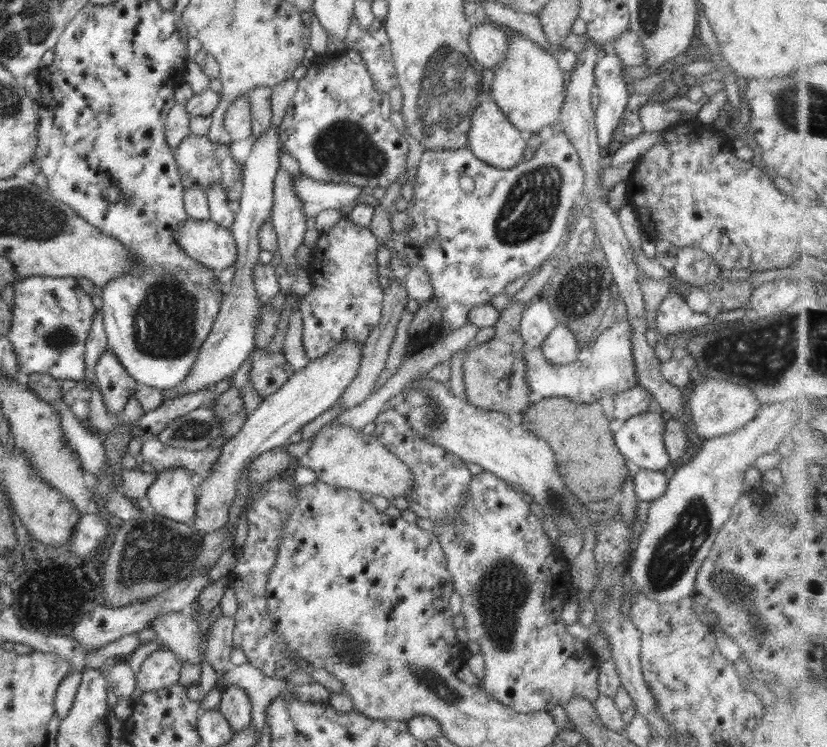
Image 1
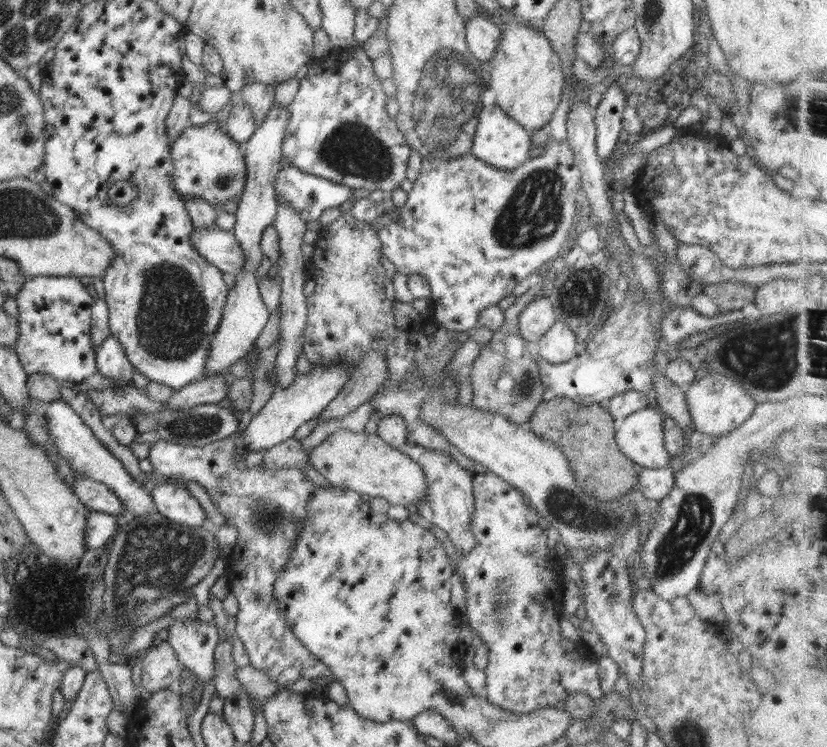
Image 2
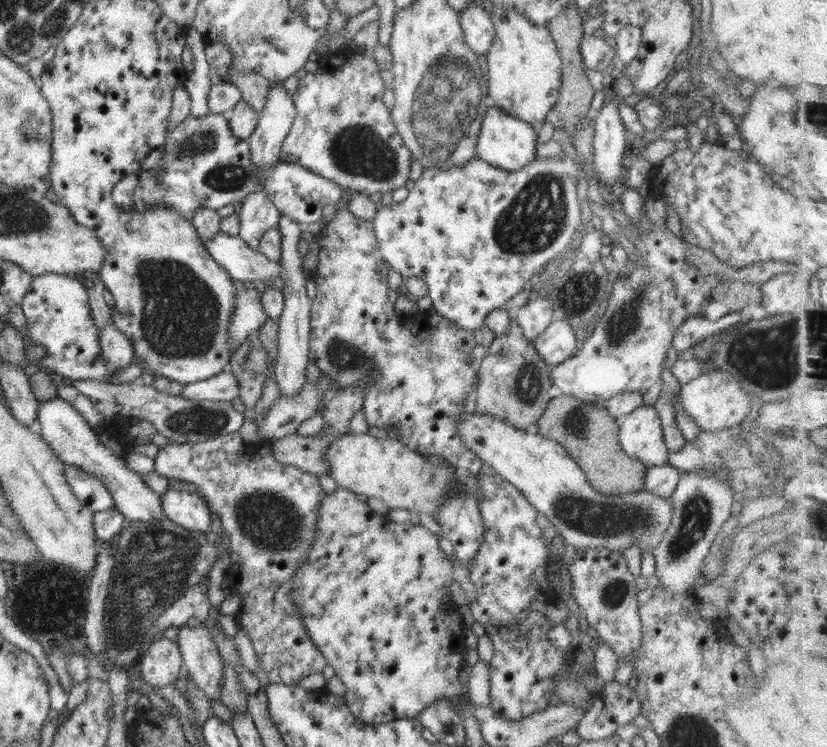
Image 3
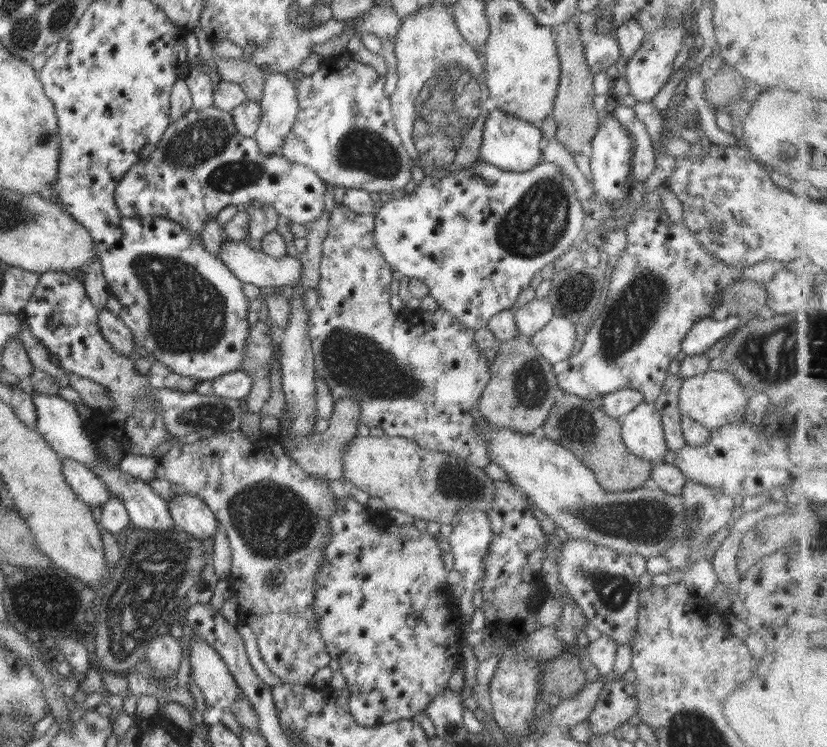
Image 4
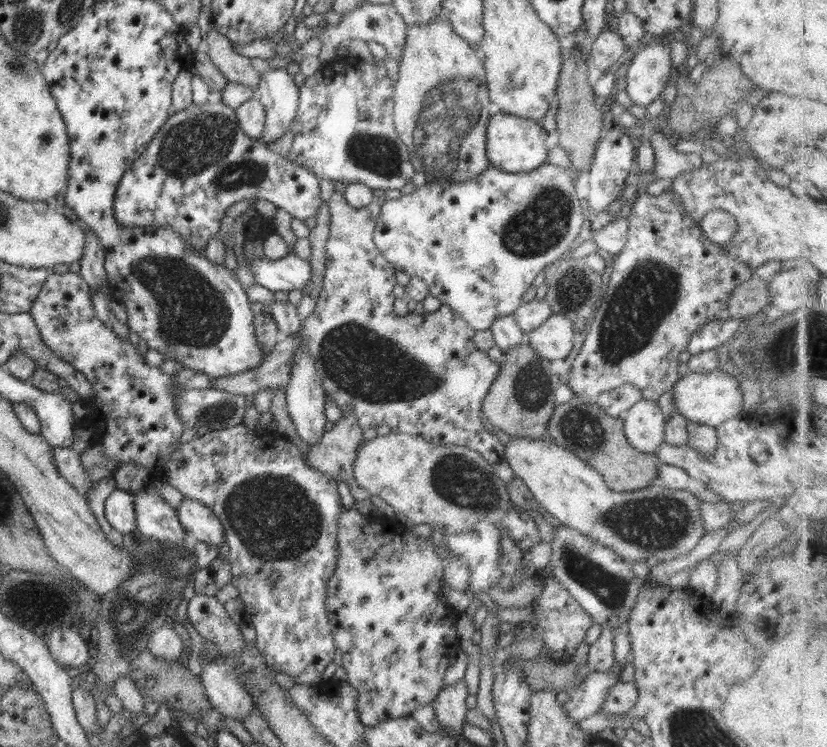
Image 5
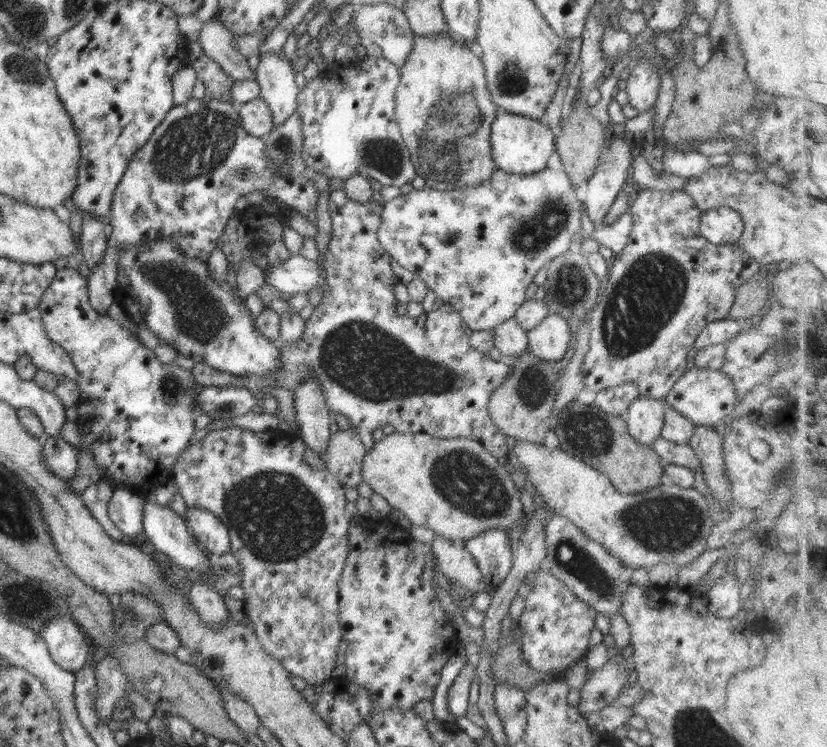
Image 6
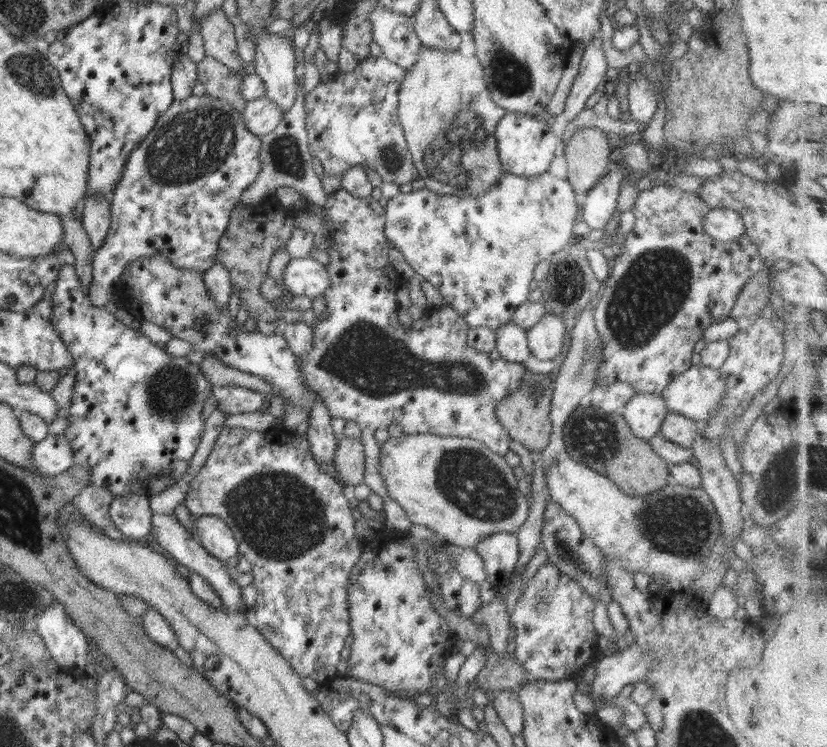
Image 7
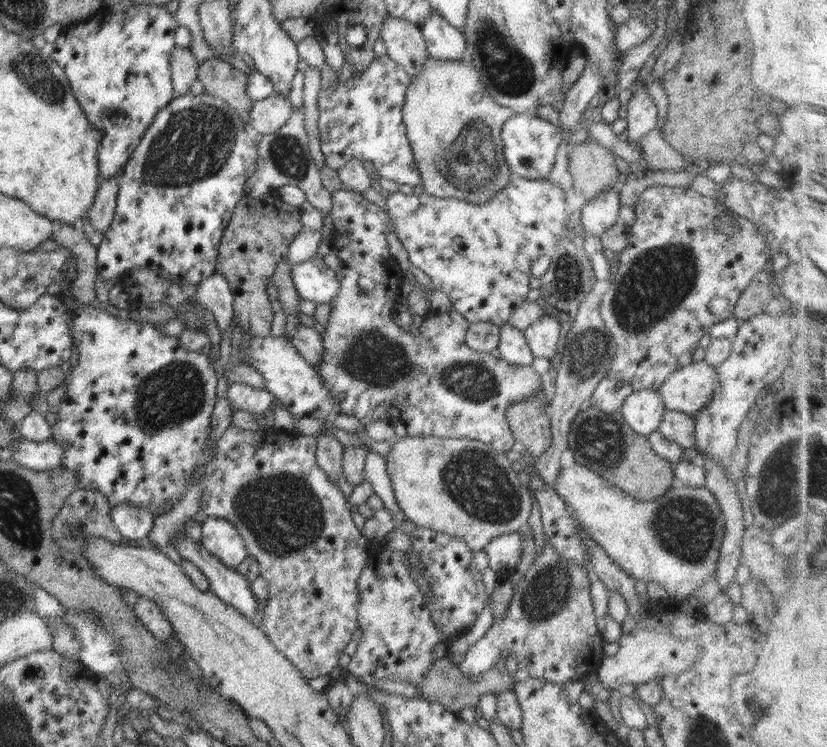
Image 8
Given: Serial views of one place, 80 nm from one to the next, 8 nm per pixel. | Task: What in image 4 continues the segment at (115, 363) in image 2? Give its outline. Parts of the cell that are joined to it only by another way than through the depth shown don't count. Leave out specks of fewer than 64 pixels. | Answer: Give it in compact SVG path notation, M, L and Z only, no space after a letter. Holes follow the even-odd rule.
M105 307L98 309L98 324L103 337L111 344L118 354L131 356L135 352L136 344L130 329L118 316L107 310Z

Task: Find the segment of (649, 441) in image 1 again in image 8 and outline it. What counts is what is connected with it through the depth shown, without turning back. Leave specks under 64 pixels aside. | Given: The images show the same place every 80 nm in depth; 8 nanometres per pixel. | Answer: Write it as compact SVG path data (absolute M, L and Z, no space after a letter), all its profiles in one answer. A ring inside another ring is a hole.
M650 389L632 391L620 411L634 432L647 437L659 427L665 409L659 390Z

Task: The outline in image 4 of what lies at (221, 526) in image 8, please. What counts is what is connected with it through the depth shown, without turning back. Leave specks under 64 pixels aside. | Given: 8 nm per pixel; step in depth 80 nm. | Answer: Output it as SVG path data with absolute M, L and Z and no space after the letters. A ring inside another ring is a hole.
M179 491L167 503L176 529L201 541L215 535L216 517L196 495Z

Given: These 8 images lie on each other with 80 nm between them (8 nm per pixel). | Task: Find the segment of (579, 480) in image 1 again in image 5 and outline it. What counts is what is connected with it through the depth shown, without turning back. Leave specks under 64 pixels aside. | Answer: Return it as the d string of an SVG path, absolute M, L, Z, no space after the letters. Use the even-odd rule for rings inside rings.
M575 396L554 407L547 429L558 446L572 451L580 460L597 470L608 488L614 491L643 489L654 484L657 479L657 466L661 464L658 456L636 450L624 434L623 418L610 416L595 400Z

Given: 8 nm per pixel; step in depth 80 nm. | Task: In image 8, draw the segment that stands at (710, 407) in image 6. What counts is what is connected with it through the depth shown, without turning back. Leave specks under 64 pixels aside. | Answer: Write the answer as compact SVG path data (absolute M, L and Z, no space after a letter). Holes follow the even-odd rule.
M704 361L690 363L676 370L660 386L664 406L668 410L679 410L688 416L697 415L714 396L716 389L715 367Z

